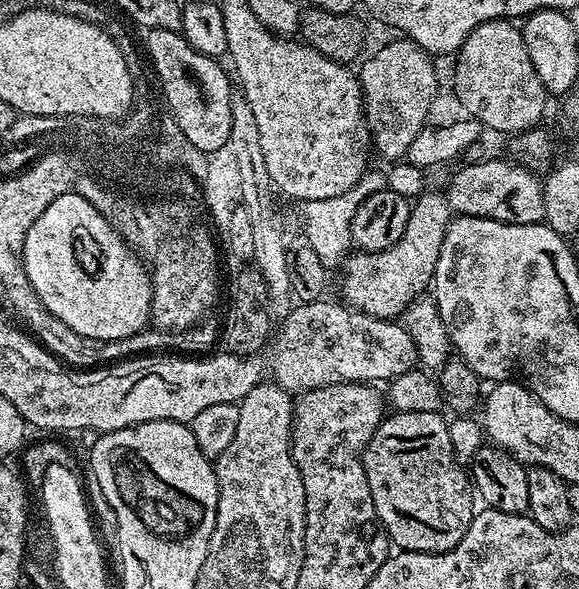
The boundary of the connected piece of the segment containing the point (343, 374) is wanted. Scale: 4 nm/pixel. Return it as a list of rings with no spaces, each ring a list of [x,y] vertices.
[[[342,302],[299,303],[279,328],[271,343],[271,377],[291,394],[330,384],[389,382],[415,367],[418,360],[415,340],[403,323],[366,315]]]

